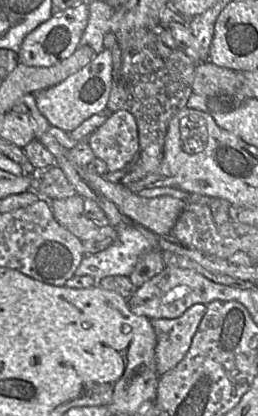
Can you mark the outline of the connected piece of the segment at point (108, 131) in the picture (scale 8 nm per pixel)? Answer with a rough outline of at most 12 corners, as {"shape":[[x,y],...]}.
{"shape":[[110,113],[85,142],[108,172],[139,150],[136,119]]}

